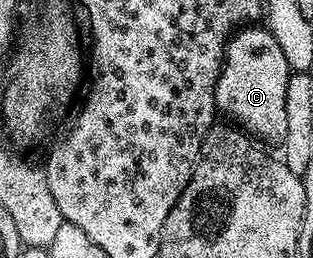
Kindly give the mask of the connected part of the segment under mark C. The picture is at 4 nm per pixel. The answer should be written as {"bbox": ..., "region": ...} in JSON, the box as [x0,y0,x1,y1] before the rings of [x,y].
{"bbox":[217,24,291,144],"region":[[[250,24],[229,39],[229,45],[225,47],[225,60],[221,63],[221,75],[217,81],[217,109],[230,118],[226,118],[230,123],[236,124],[254,139],[262,143],[281,144],[287,136],[287,80],[291,71],[279,44],[275,44],[275,36],[271,36],[268,28],[261,27],[260,30],[259,27],[260,25]]]}

